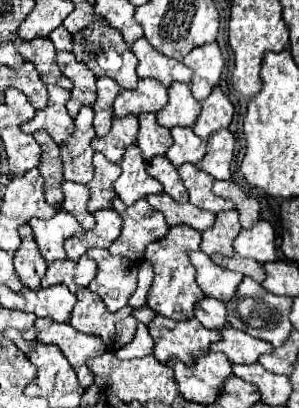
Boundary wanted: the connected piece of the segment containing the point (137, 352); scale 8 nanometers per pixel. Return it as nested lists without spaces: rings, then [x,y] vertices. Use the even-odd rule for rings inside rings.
[[[138,324],[138,332],[136,332],[134,340],[132,340],[128,346],[120,348],[120,350],[116,352],[116,356],[122,358],[122,360],[126,360],[126,358],[142,358],[142,356],[152,354],[152,348],[154,348],[154,342],[152,342],[152,338],[148,336],[146,324]]]

